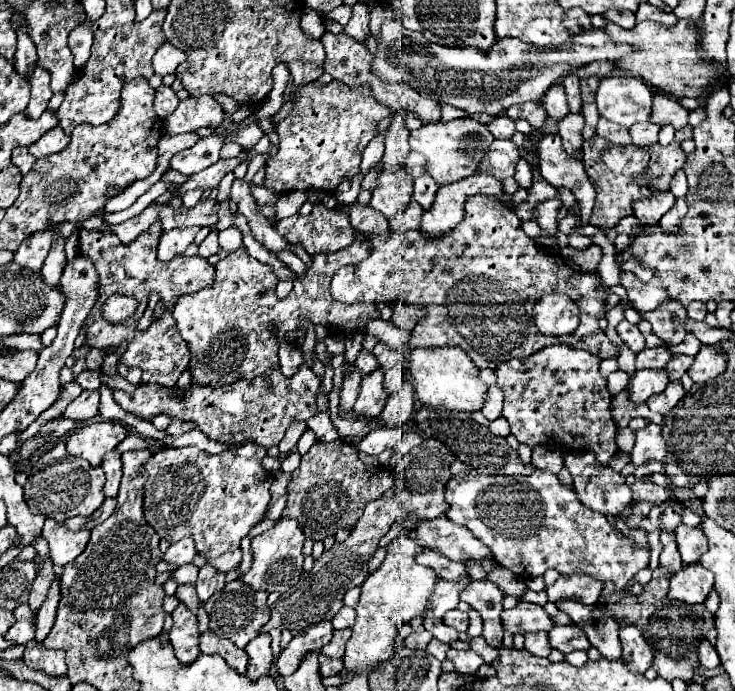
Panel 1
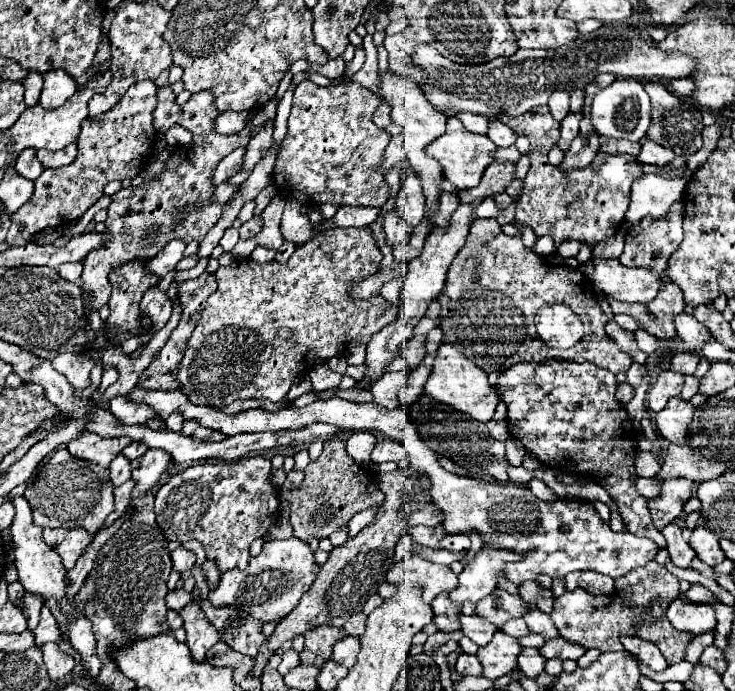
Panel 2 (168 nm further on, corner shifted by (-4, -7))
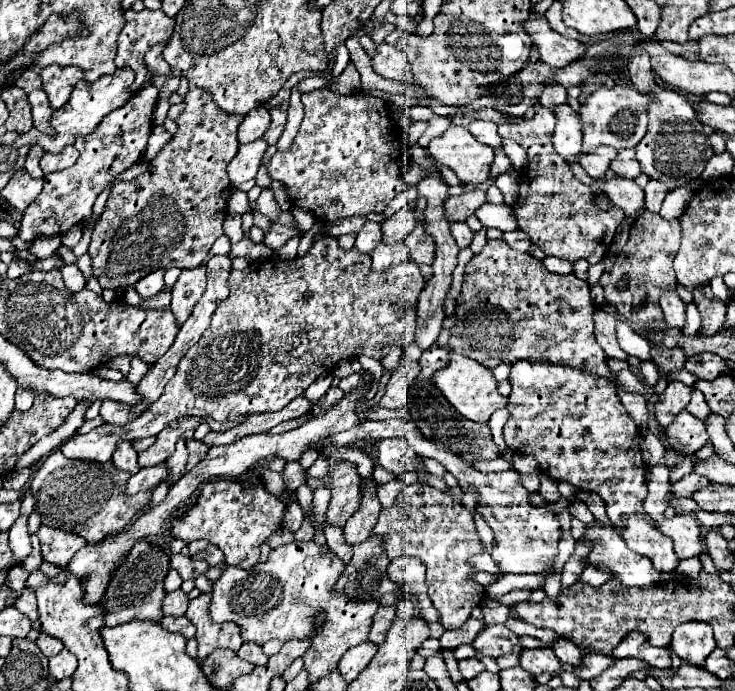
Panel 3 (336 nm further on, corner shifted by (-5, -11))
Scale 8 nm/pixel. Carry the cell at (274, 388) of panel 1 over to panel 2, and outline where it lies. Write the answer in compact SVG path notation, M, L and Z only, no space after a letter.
M118 397L110 401L112 415L118 415L124 423L148 423L150 419L158 419L158 413L146 403L134 403L128 397Z

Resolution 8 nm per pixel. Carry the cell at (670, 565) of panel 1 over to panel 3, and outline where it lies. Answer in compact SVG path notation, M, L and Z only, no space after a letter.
M663 513L657 515L655 527L669 535L675 543L675 553L679 559L689 559L689 557L699 557L705 547L701 539L701 527L693 515L675 515L667 519Z

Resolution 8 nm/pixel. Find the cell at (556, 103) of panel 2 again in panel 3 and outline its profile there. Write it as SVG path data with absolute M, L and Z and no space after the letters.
M545 85L539 97L539 103L549 109L555 109L557 105L563 105L565 101L567 101L567 91L563 85Z

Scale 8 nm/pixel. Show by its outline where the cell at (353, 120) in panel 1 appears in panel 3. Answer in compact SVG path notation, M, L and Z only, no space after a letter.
M317 89L311 93L303 93L301 101L305 107L305 117L301 121L297 137L287 151L277 151L271 159L267 159L265 167L269 177L285 183L293 205L313 211L323 223L333 223L337 219L347 219L353 215L383 213L388 203L407 189L405 179L399 171L401 141L395 141L395 137L391 135L391 123L383 99L363 93L339 95L329 89Z

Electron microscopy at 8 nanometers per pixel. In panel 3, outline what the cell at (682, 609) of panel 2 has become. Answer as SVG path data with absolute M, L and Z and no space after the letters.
M683 623L673 631L671 651L683 661L703 667L709 653L717 647L713 639L713 631L705 623Z

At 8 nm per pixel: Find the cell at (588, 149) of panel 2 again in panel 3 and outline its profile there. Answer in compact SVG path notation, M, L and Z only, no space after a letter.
M597 147L591 155L579 155L579 165L587 171L589 177L601 179L605 177L611 161L617 157L617 151L611 147Z

